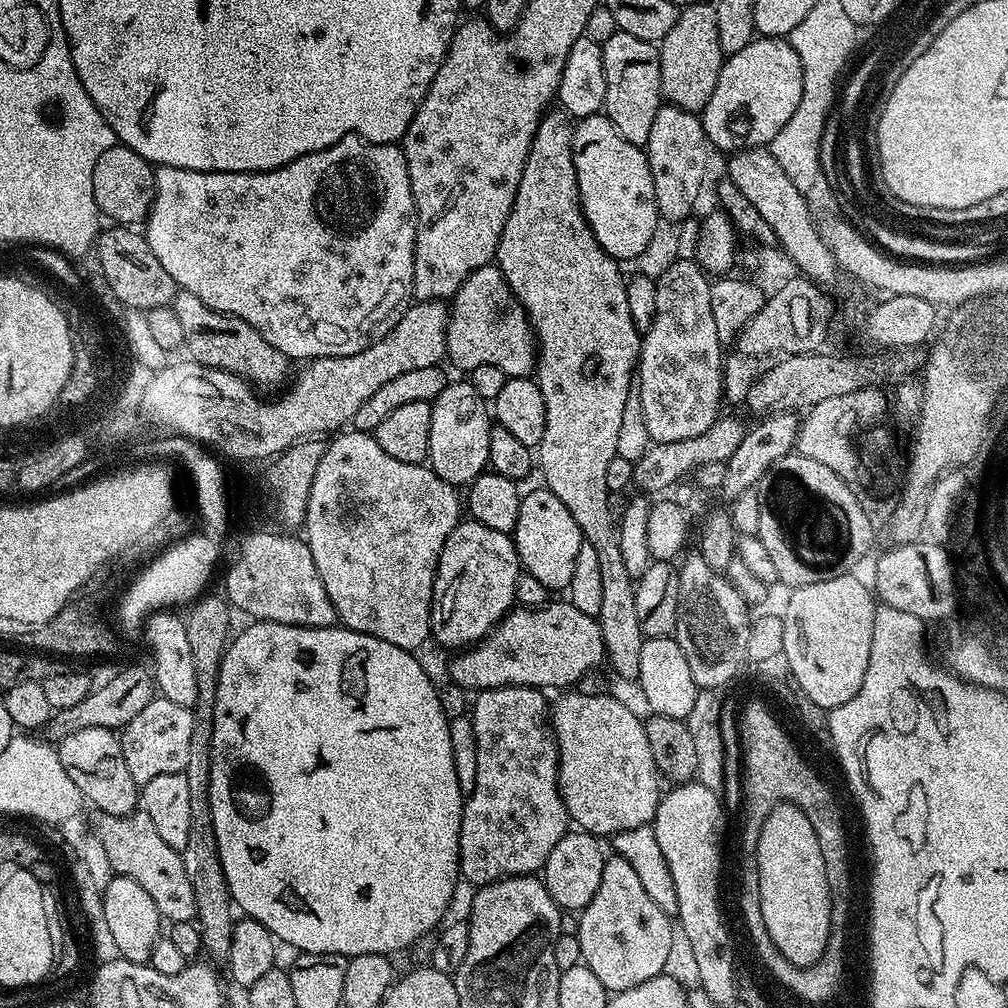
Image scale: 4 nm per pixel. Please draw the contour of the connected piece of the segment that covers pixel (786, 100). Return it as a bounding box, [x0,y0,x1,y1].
[702,36,802,154]

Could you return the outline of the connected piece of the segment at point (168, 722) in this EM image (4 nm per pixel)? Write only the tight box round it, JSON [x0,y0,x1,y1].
[119,698,192,786]

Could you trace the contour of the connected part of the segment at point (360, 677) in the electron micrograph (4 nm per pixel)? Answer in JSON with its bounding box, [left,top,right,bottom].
[209,620,466,958]

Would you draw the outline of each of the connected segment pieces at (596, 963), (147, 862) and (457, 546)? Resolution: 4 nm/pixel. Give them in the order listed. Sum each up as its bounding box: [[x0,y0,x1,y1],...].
[[574,854,674,994],[94,810,195,924],[431,518,521,650]]

